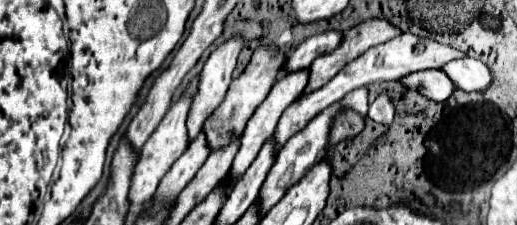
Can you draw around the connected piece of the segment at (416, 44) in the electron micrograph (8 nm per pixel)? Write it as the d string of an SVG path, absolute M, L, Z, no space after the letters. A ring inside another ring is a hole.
M405 32L393 40L387 40L383 44L377 44L373 48L369 48L367 52L363 52L357 60L351 60L347 66L343 66L341 72L337 72L327 84L323 84L321 88L317 88L315 92L309 92L307 96L299 96L281 116L277 130L275 130L275 140L279 144L279 148L287 142L289 136L293 136L295 132L299 132L301 128L305 128L307 120L311 120L315 114L319 114L323 108L327 108L329 104L341 100L347 92L367 86L371 82L385 82L385 80L399 80L401 76L405 76L407 72L415 72L415 70L427 70L427 68L441 68L443 62L453 60L453 58L461 58L465 56L463 52L451 48L451 46L443 46L431 38L421 38L415 36L411 32Z

